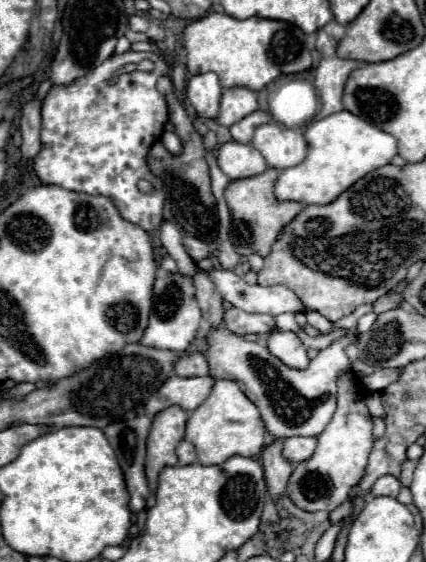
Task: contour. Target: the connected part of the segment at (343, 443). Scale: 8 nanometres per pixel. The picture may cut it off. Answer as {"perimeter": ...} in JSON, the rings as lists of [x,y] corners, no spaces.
{"perimeter":[[[351,376],[339,378],[335,414],[331,422],[325,426],[323,434],[319,434],[315,454],[307,462],[297,464],[297,468],[289,478],[287,496],[293,500],[293,504],[307,512],[317,512],[317,510],[331,512],[343,502],[347,502],[351,498],[353,488],[359,484],[365,472],[367,456],[373,448],[371,430],[373,430],[371,414],[365,406],[363,388],[359,386],[357,378]]]}

